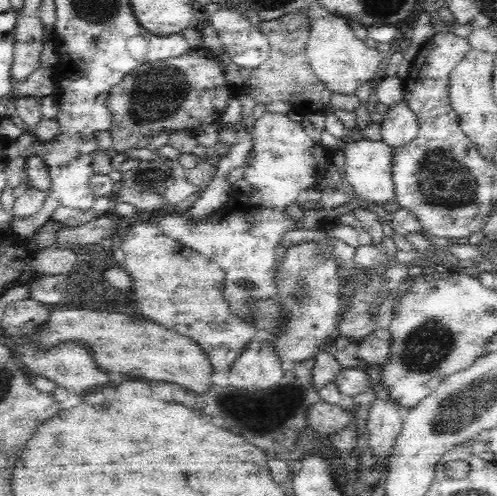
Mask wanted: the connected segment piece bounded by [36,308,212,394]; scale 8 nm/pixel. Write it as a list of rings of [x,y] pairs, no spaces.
[[[56,308],[36,335],[42,347],[49,347],[61,340],[84,340],[84,343],[92,344],[98,367],[108,373],[172,382],[196,394],[208,394],[212,390],[212,364],[204,350],[192,338],[180,336],[150,319],[132,318],[120,313],[100,314],[90,310]]]

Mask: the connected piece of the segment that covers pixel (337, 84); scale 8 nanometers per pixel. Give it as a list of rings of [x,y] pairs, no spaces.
[[[317,5],[304,12],[312,19],[307,56],[315,75],[328,89],[338,94],[356,94],[358,88],[368,84],[370,79],[376,78],[376,72],[386,55],[367,48],[364,41],[352,33],[343,17],[330,14]]]

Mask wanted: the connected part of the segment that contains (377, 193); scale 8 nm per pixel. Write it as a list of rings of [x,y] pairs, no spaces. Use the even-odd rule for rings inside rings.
[[[361,139],[346,143],[342,148],[345,156],[344,177],[352,186],[352,190],[364,201],[386,203],[394,196],[393,180],[391,179],[391,162],[393,149],[382,141]]]

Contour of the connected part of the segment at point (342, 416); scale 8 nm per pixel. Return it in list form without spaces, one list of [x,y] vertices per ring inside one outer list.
[[[324,400],[317,402],[308,412],[308,422],[322,435],[336,434],[355,422],[355,413]]]

